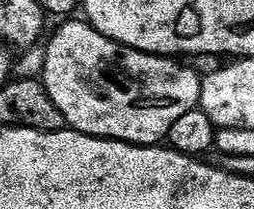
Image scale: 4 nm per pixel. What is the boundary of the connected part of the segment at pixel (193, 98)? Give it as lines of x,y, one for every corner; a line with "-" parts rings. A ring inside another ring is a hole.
71,16
50,31
51,39
45,42
43,70
38,79
45,92
57,104
67,126
92,134
98,138
115,138
119,142
132,142
138,146
154,146
162,143
169,132
169,124
177,116
196,109
199,105
200,73
194,65
182,66
182,61
162,54
146,54
134,50
93,28
90,22
79,16

